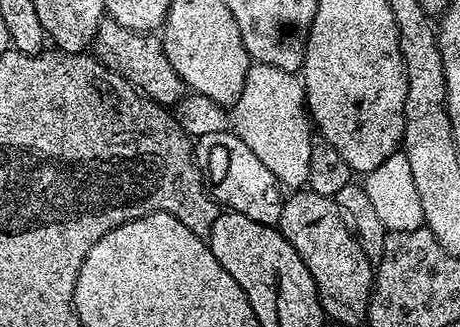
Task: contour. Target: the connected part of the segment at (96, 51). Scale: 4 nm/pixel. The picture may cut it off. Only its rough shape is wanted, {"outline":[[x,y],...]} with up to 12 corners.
{"outline":[[103,19],[92,53],[157,105],[188,92],[154,33]]}

